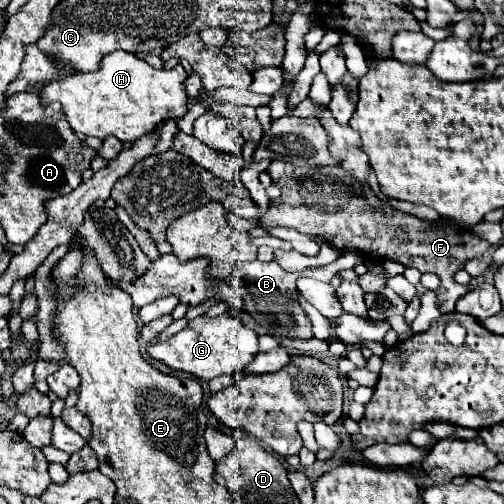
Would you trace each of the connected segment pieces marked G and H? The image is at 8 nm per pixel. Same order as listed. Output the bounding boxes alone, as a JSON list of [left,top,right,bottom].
[[148,313,258,381],[40,51,188,143]]

